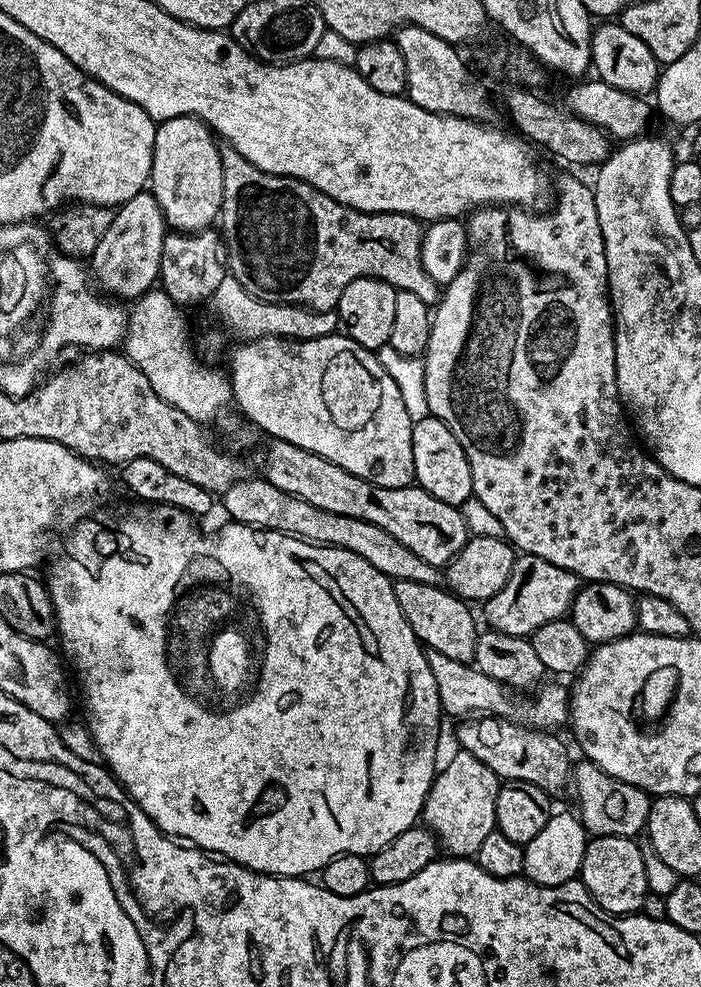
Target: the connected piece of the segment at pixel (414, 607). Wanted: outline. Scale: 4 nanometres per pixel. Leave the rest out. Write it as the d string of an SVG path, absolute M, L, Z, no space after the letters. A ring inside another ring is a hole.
M398 580L392 589L394 598L398 598L398 606L402 606L402 614L406 614L406 622L410 622L410 630L414 630L425 649L446 654L446 658L454 658L454 662L472 664L475 661L478 627L468 609L471 607L465 601L440 584Z

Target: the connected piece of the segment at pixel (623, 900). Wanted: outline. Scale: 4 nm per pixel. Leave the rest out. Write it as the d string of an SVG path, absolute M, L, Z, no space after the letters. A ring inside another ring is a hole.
M612 835L589 839L578 879L603 912L611 916L630 916L643 909L644 900L650 895L646 886L644 852L635 844L635 839Z

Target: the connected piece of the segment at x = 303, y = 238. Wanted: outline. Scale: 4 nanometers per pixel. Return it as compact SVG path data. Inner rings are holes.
M226 143L220 144L220 157L222 158L224 197L218 224L222 229L224 244L228 247L228 272L234 278L238 278L238 282L242 282L242 287L249 294L254 294L254 298L275 304L297 304L300 308L313 308L316 312L330 312L335 309L337 302L342 298L342 290L346 290L346 286L350 286L350 282L354 282L354 278L378 278L382 282L394 286L397 292L415 294L417 298L422 298L422 302L426 302L430 306L439 301L442 295L441 285L436 284L434 278L430 278L422 266L422 254L420 253L422 224L416 217L397 212L359 212L348 208L342 202L334 202L334 198L322 194L322 190L314 190L314 186L310 186L306 182L258 170L258 166L246 162L246 158L242 158L242 154L238 154L238 150L234 150L234 146Z

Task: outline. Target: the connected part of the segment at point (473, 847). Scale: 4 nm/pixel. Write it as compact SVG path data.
M463 750L448 760L448 765L437 771L436 779L424 803L423 823L436 835L439 847L444 848L449 857L475 857L478 846L486 839L486 834L496 831L496 803L502 783L500 777L474 758L474 754Z

